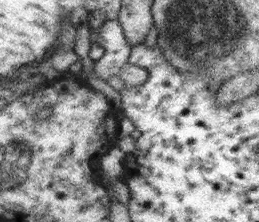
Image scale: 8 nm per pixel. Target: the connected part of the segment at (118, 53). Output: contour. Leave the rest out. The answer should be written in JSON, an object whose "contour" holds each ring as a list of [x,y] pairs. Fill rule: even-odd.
{"contour":[[[117,19],[107,20],[97,32],[91,30],[91,43],[98,43],[105,49],[104,55],[95,61],[94,72],[117,91],[123,90],[120,78],[123,65],[128,62],[132,48],[125,39],[121,24]]]}

